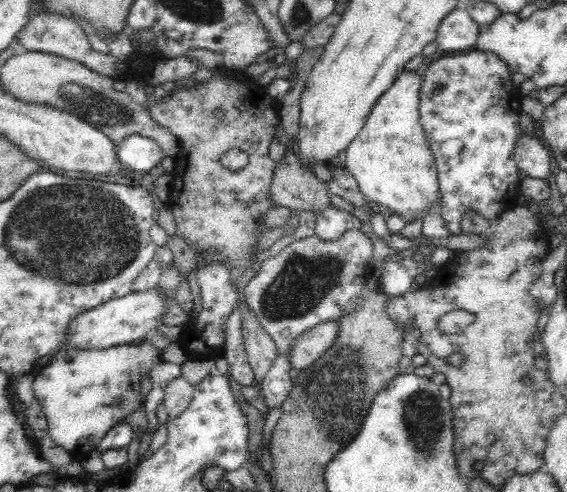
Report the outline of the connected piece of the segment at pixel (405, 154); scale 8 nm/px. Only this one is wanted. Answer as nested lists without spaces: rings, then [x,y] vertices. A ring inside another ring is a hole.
[[[405,70],[398,75],[392,87],[380,95],[380,99],[370,109],[364,128],[354,141],[345,149],[347,170],[356,178],[359,190],[367,201],[379,204],[384,211],[400,215],[407,220],[420,218],[422,211],[428,211],[440,204],[440,188],[438,185],[437,167],[434,154],[421,125],[419,103],[422,77],[415,71]]]

